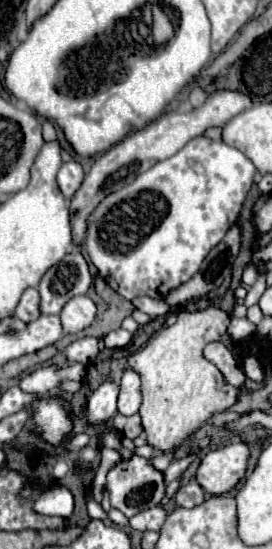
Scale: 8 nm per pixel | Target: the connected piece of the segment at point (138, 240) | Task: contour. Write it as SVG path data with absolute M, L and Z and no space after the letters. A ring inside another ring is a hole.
M196 136L174 156L160 160L150 170L142 172L132 184L112 192L98 204L90 216L86 238L86 250L92 264L108 286L126 300L134 300L136 296L166 298L174 288L198 272L208 252L238 220L240 208L252 186L254 172L254 164L250 164L250 158L240 150L206 136Z

